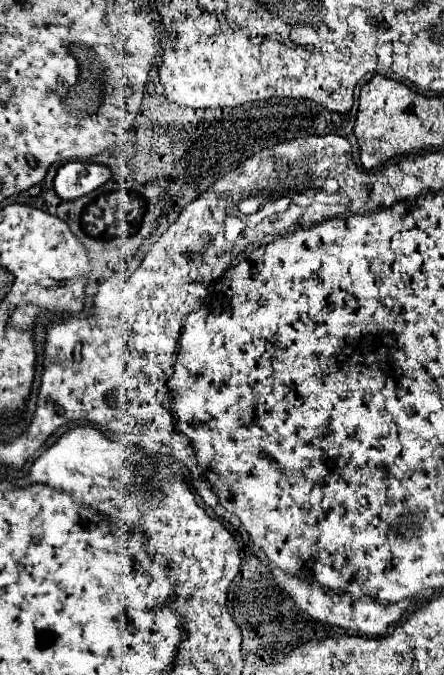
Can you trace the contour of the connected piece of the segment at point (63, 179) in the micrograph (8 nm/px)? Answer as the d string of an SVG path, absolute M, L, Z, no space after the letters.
M72 161L58 169L54 177L54 191L64 201L80 199L110 179L110 169L106 165Z

